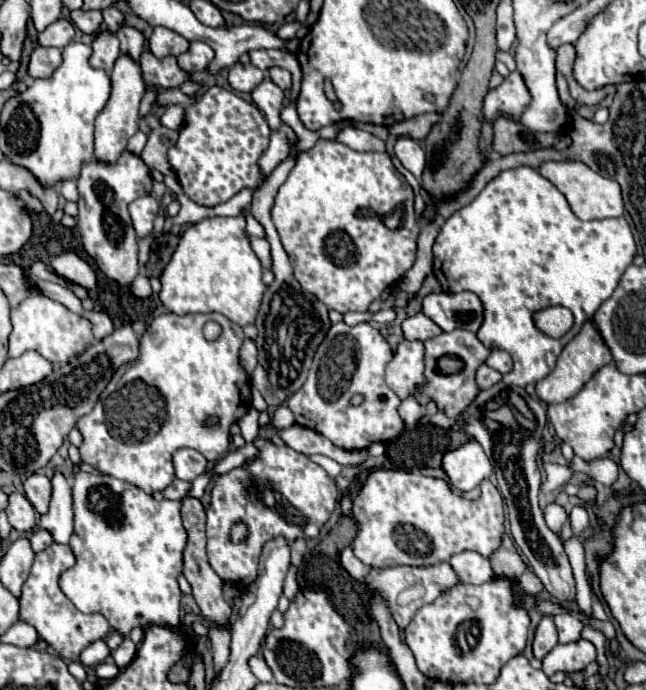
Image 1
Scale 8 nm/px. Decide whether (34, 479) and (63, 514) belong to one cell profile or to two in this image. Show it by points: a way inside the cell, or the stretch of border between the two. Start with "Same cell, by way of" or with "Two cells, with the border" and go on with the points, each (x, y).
Two cells, with the border (38, 516), (46, 514), (48, 512), (50, 499), (52, 496), (52, 484), (50, 480)

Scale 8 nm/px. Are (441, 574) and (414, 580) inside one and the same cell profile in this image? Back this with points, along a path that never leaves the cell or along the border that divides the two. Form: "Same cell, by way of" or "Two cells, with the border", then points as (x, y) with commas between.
Same cell, by way of (423, 573)

